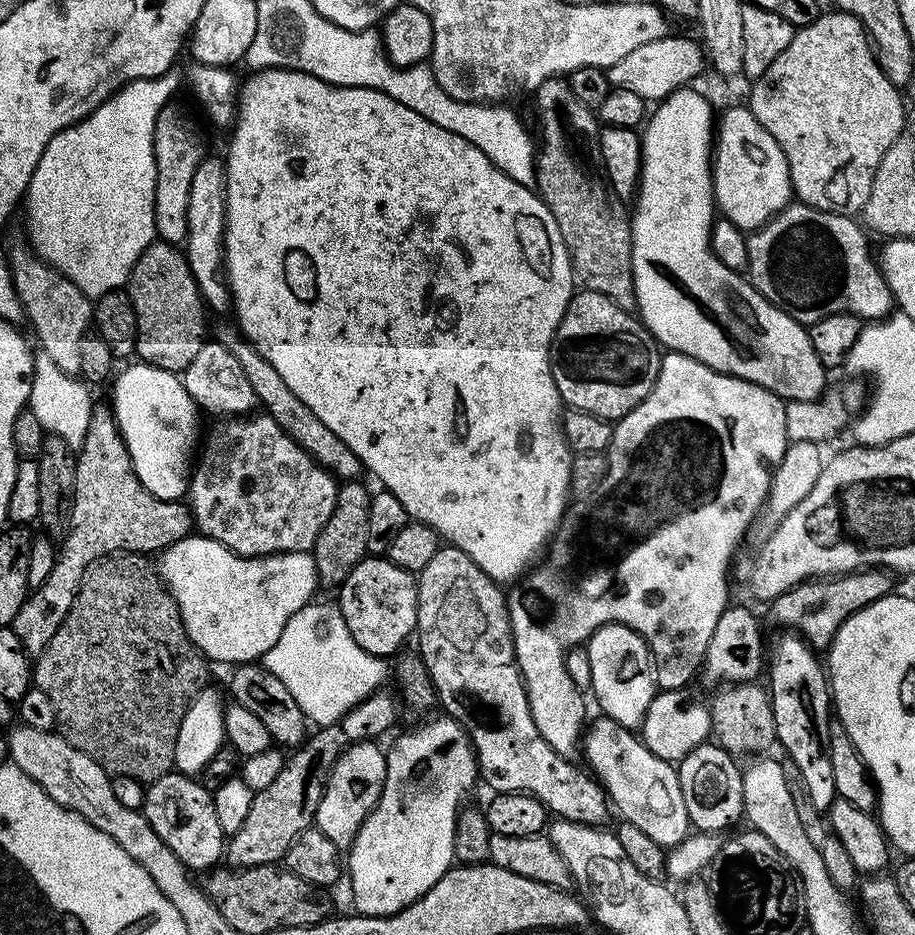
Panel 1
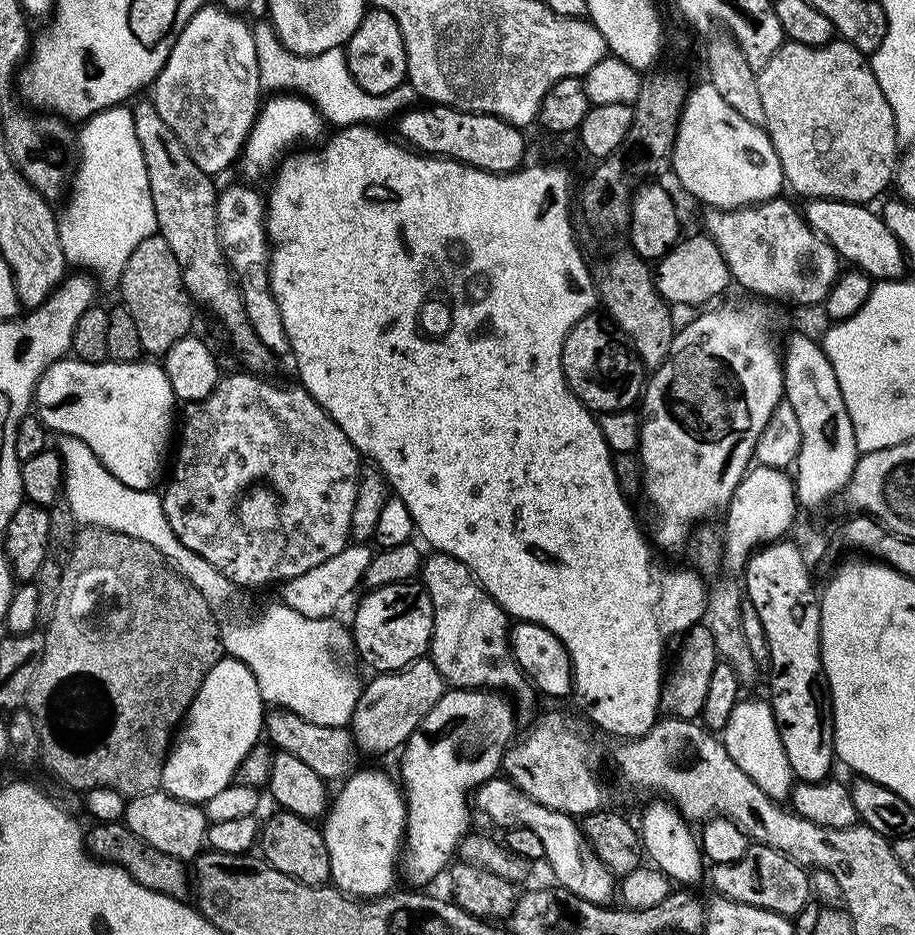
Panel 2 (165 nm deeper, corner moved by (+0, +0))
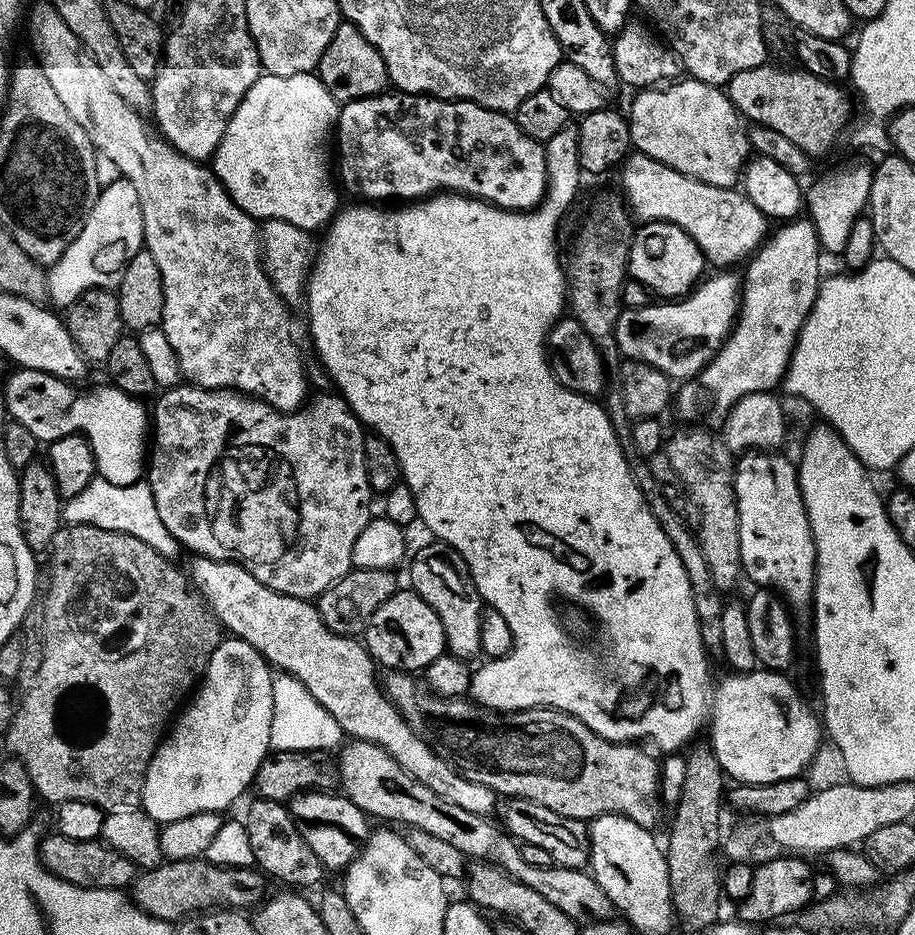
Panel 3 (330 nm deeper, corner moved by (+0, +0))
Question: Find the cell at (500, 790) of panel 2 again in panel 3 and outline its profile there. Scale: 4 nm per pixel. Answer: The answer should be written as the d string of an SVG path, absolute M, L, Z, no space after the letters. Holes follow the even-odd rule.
M208 556L193 559L190 580L216 619L228 628L237 640L245 640L268 661L273 669L298 678L310 694L338 722L341 733L349 737L374 742L406 770L422 786L430 786L434 794L450 798L470 814L488 816L498 801L497 793L482 782L470 782L457 772L444 757L437 754L402 718L385 689L376 681L377 665L359 639L334 634L322 622L320 612L311 599L287 596L270 590L250 570L230 560L212 560Z

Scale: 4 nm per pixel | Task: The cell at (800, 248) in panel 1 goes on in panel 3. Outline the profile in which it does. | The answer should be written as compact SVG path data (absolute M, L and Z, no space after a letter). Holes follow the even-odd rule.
M639 154L629 155L619 172L620 184L624 187L623 199L637 221L665 220L686 230L686 234L690 234L690 238L694 238L697 246L704 251L705 261L709 265L717 264L717 269L728 270L739 260L747 261L769 235L768 217L735 187L719 188L703 184L698 178Z

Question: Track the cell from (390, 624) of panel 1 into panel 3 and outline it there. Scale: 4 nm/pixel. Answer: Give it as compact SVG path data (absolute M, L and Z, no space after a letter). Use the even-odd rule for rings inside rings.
M397 590L393 596L386 598L386 602L382 602L382 606L378 606L378 610L374 610L374 614L370 614L370 622L362 633L362 643L381 669L413 674L419 673L419 668L420 671L428 669L446 652L438 614L434 614L422 597L411 590Z

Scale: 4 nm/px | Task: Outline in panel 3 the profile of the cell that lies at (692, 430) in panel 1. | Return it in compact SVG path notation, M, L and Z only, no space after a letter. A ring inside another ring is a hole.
M797 218L795 220L789 220L787 222L781 223L780 228L771 233L765 239L764 243L756 249L754 255L747 261L746 267L748 269L742 272L742 287L740 289L740 306L736 314L736 322L732 326L731 332L728 333L728 337L725 338L723 346L721 346L720 351L713 356L712 361L704 367L704 369L693 376L691 380L685 380L675 389L674 392L674 412L681 416L681 421L684 422L695 422L700 426L720 426L723 425L724 420L730 414L730 410L733 406L737 404L746 394L754 394L755 392L766 392L776 387L783 381L784 374L788 370L788 363L792 357L792 351L796 345L796 339L800 336L800 331L802 326L806 322L806 318L810 314L810 310L814 306L814 302L818 298L818 290L820 289L822 283L822 275L820 276L820 256L822 257L822 249L818 238L816 237L816 227L812 225L811 219L808 218Z

